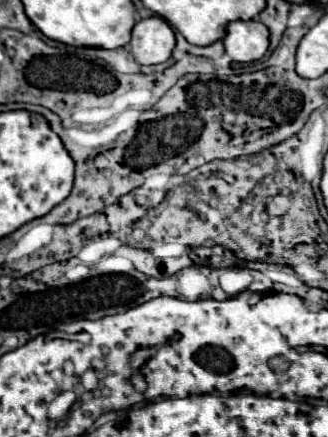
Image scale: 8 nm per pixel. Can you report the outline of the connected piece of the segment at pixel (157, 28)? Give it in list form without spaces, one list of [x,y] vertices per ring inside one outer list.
[[[150,16],[134,26],[130,52],[138,64],[160,64],[172,56],[174,44],[170,24],[160,16]]]

